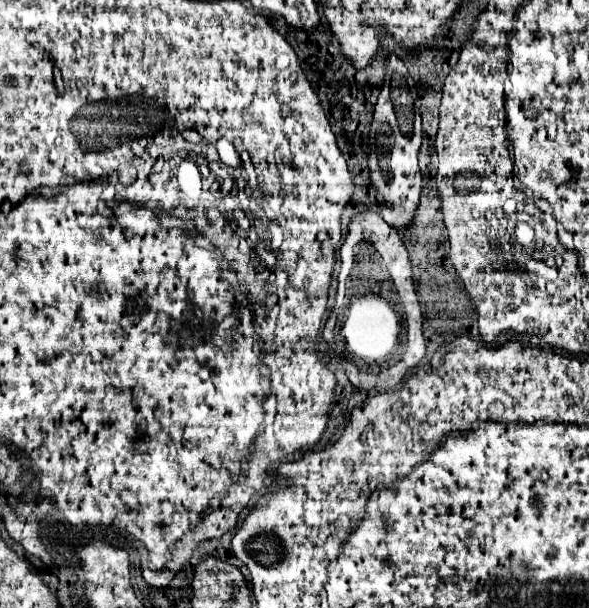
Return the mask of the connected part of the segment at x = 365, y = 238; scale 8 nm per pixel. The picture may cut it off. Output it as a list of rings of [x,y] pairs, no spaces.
[[[361,207],[359,215],[351,219],[349,223],[349,233],[345,237],[345,243],[341,245],[341,277],[339,277],[339,287],[351,281],[353,277],[361,281],[367,281],[367,277],[375,277],[375,281],[389,279],[393,283],[395,293],[399,295],[403,303],[403,313],[407,321],[407,353],[409,353],[409,371],[419,365],[419,361],[425,357],[425,337],[423,337],[423,317],[421,317],[421,307],[417,301],[417,293],[413,287],[413,277],[411,277],[411,261],[407,247],[399,235],[399,231],[393,225],[387,225],[381,215],[369,207]]]

